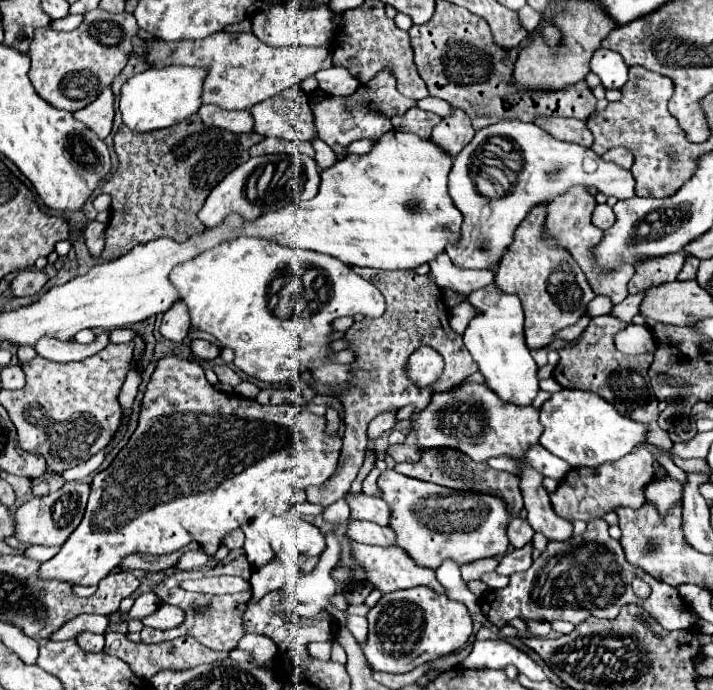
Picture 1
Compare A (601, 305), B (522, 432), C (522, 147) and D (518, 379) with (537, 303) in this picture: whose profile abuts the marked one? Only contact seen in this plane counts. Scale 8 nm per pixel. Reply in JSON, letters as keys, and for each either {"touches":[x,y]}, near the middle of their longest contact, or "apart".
{"A":{"touches":[588,303]},"B":"apart","C":{"touches":[516,229]},"D":{"touches":[522,310]}}

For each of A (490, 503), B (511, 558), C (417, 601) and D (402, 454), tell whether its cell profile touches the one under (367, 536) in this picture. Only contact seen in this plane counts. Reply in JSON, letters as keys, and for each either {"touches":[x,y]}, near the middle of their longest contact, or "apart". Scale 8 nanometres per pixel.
{"A":{"touches":[394,534]},"B":"apart","C":"apart","D":"apart"}

